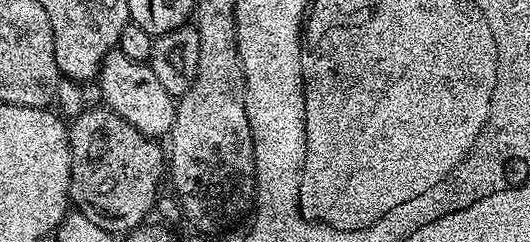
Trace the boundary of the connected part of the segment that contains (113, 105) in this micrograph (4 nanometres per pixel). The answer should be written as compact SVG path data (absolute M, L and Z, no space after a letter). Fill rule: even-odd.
M117 48L109 50L103 58L96 79L103 92L102 101L112 112L116 112L128 124L151 136L169 135L174 123L176 100L168 92L164 92L164 84L152 72L145 62L128 60L124 52Z

